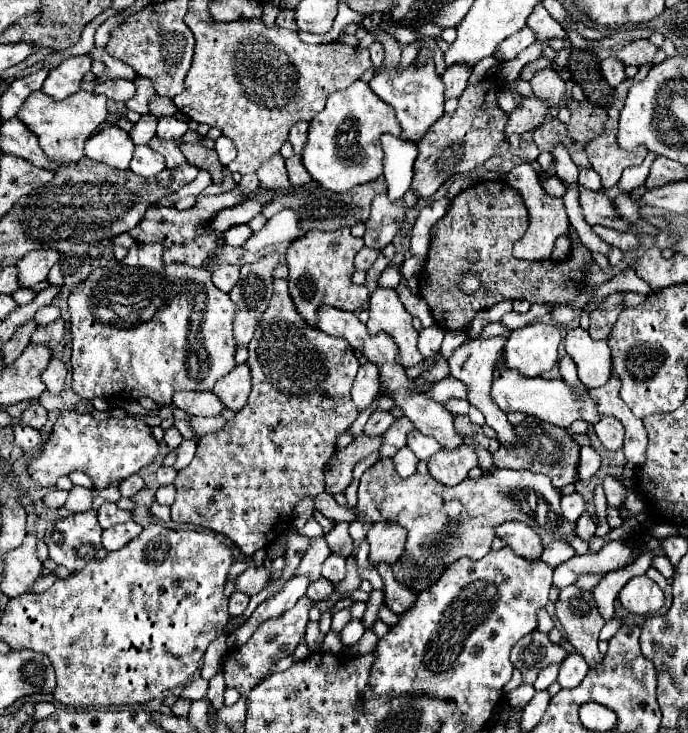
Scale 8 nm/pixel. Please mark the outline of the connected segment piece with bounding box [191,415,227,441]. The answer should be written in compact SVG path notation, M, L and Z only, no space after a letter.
M217 415L217 417L193 417L191 419L191 427L195 431L195 441L201 439L203 435L207 435L207 433L213 433L213 431L223 429L225 423L227 421L221 415Z

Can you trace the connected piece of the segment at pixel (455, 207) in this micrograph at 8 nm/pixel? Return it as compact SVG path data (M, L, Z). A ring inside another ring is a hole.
M479 181L451 201L449 211L431 229L429 255L419 273L419 293L429 303L437 327L445 331L465 331L477 311L493 307L499 301L525 299L531 305L563 305L571 303L573 297L583 291L589 265L593 263L591 251L577 245L565 261L547 259L533 263L515 259L511 255L513 243L523 237L528 227L527 207L521 195L505 181ZM469 249L479 253L477 263L465 259ZM461 273L475 273L481 279L481 287L471 295L463 293L459 289Z

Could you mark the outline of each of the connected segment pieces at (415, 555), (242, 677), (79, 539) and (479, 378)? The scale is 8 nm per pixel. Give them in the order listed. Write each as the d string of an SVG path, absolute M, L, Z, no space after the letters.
M383 457L383 469L375 469L375 485L359 485L359 521L361 523L375 523L375 521L391 521L401 523L409 531L409 539L405 543L403 559L411 561L415 567L421 567L429 573L431 579L437 579L443 569L461 559L481 559L487 551L491 551L491 541L495 539L495 527L505 521L523 521L525 525L533 527L537 535L541 537L543 547L549 547L551 541L559 539L569 543L569 539L575 535L575 523L565 521L563 511L559 507L561 493L549 483L547 475L531 473L531 471L513 471L513 469L497 469L493 475L481 475L479 479L465 479L463 483L455 487L445 487L443 483L437 483L431 475L411 475L407 479L401 479L395 471L395 465L389 457Z
M303 595L295 607L291 611L287 611L285 615L277 617L277 619L271 619L271 621L265 621L257 631L255 635L239 649L231 651L225 659L225 667L223 667L223 673L225 673L225 683L227 687L233 687L241 693L241 697L245 699L249 695L249 691L261 683L269 669L283 657L291 655L295 651L295 647L301 643L303 635L305 635L305 627L309 623L309 609L313 607L313 603Z
M85 511L77 515L69 515L55 523L55 529L63 535L65 545L73 547L75 551L83 545L89 545L93 551L101 549L101 525L97 521L95 511Z
M491 337L491 339L477 339L477 341L471 341L471 343L465 343L449 359L449 369L451 369L451 375L455 379L465 383L467 401L485 415L487 425L497 431L499 443L513 443L513 425L507 421L507 415L497 405L493 405L491 399L489 399L489 387L491 387L495 363L497 363L497 359L499 359L499 355L503 351L505 341L507 341L505 337Z

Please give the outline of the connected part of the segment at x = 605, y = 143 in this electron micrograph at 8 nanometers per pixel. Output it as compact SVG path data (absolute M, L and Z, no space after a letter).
M625 79L617 89L615 89L615 95L613 95L613 103L607 107L607 115L609 115L609 121L607 121L607 127L605 127L605 133L599 135L599 139L593 139L593 143L589 143L587 147L587 155L589 155L589 161L593 165L593 169L601 175L601 183L605 189L613 187L619 179L621 179L621 173L623 169L631 167L631 165L641 165L645 155L647 155L647 149L645 147L637 147L635 151L625 151L617 145L617 125L619 125L619 111L627 99L627 91L629 87L635 83L637 79Z

